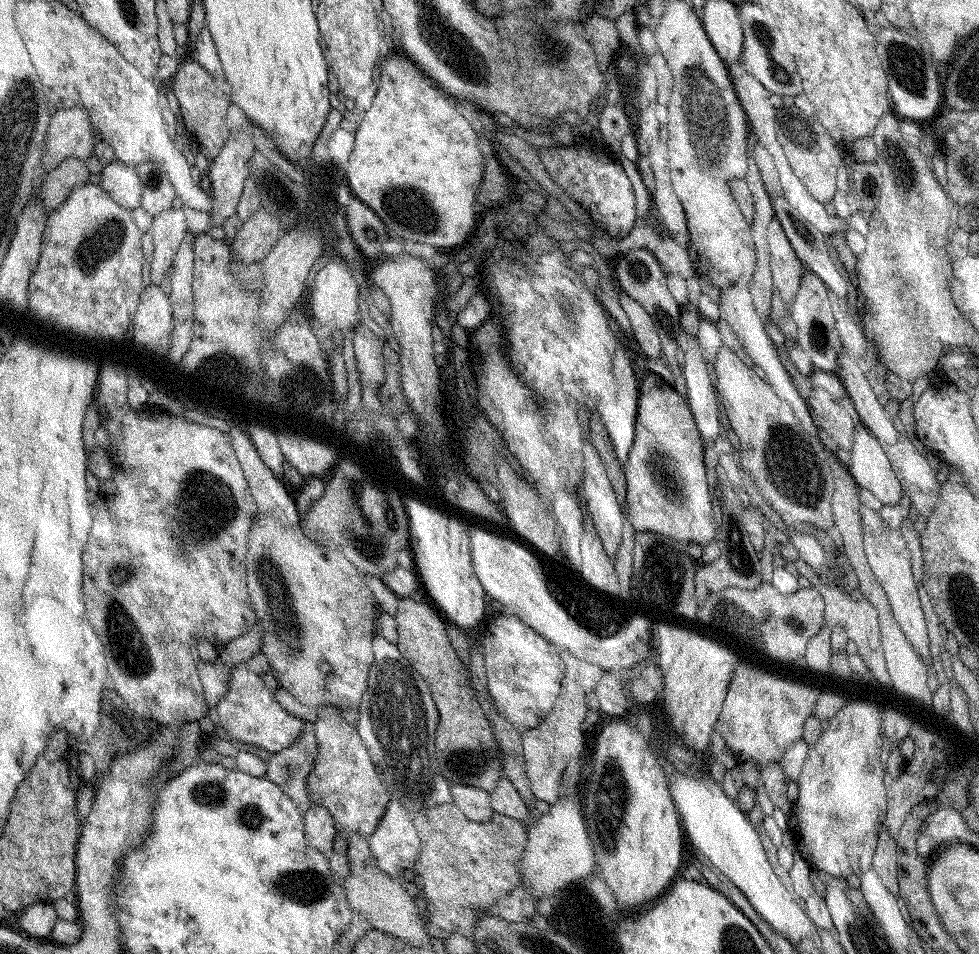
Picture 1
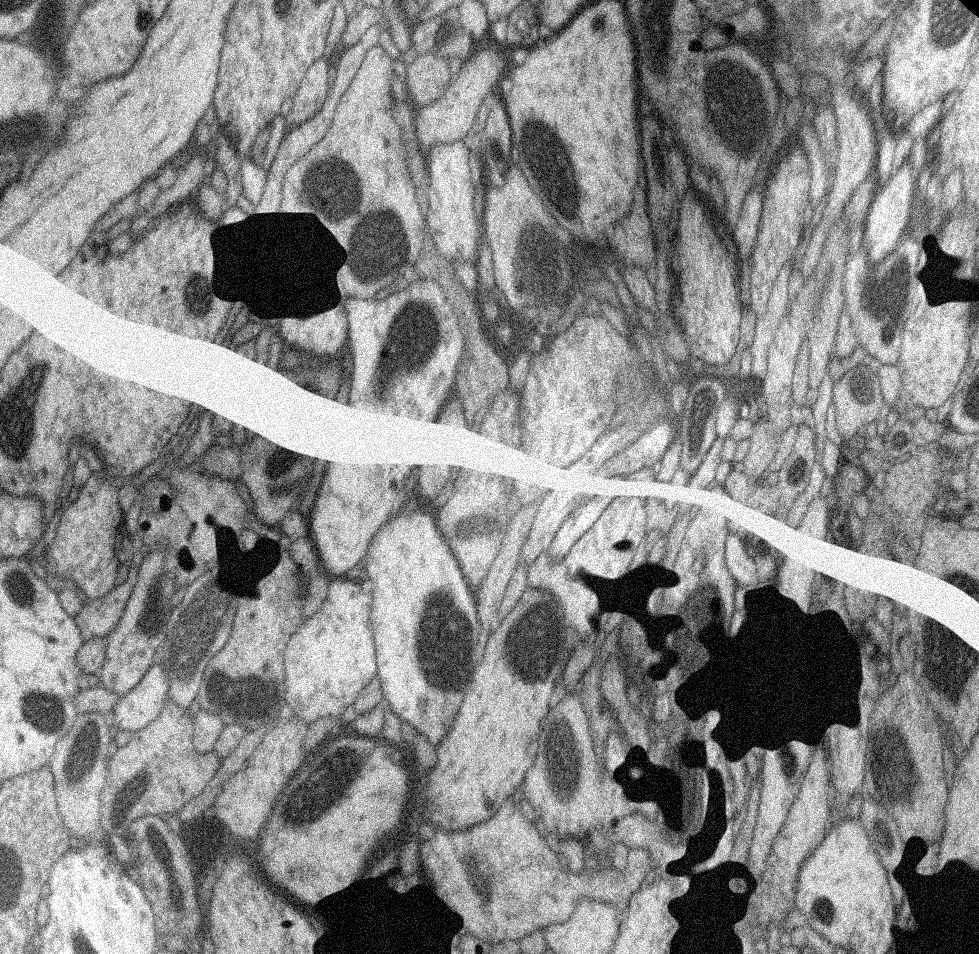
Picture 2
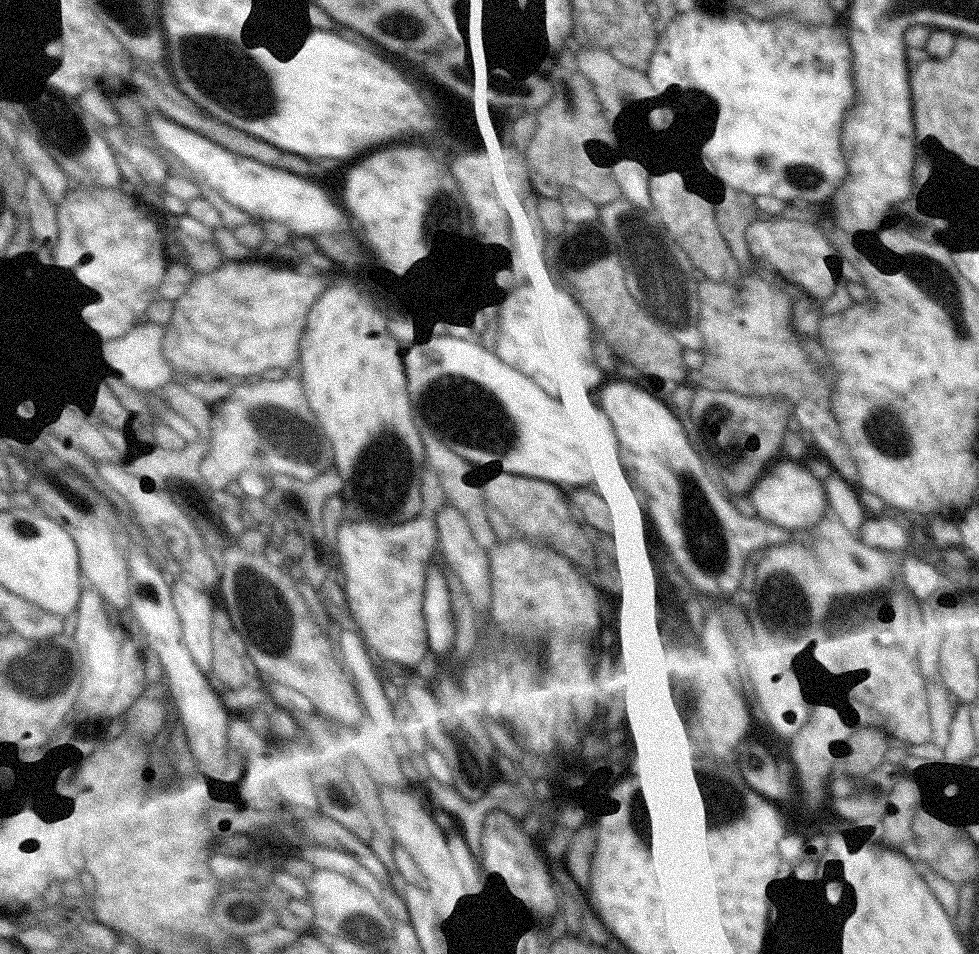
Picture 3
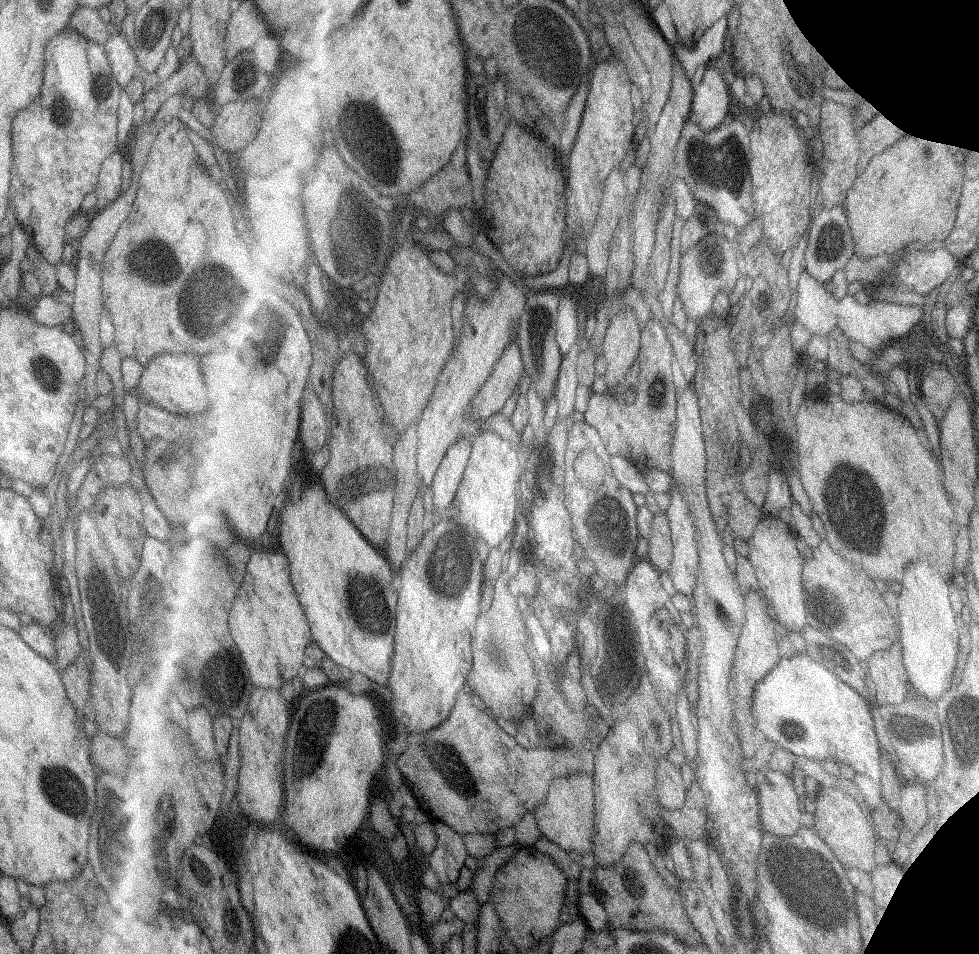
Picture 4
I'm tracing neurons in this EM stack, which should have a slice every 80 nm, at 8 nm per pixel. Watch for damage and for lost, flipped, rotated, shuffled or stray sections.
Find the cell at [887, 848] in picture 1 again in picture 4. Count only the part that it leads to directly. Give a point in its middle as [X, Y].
[566, 940]

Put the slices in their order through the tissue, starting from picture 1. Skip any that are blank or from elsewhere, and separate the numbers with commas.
1, 3, 2, 4

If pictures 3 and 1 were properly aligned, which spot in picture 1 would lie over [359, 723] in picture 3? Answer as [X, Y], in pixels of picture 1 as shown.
[715, 341]

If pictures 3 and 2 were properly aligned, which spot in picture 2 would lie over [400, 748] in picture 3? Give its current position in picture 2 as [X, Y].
[735, 459]

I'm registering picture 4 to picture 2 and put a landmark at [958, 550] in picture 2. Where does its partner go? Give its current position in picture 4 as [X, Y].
[840, 439]

